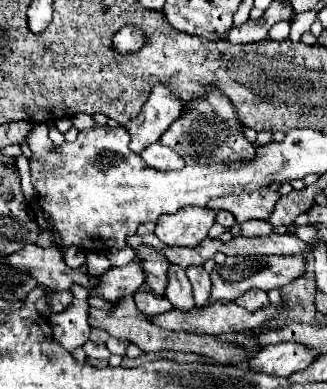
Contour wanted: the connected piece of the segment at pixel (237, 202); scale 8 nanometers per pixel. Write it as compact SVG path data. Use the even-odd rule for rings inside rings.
M268 188L256 190L256 192L244 192L244 194L234 194L214 198L208 202L208 208L212 210L228 210L234 214L236 222L242 224L246 220L268 220L272 214L272 208L276 200L280 198L278 192L270 192Z

